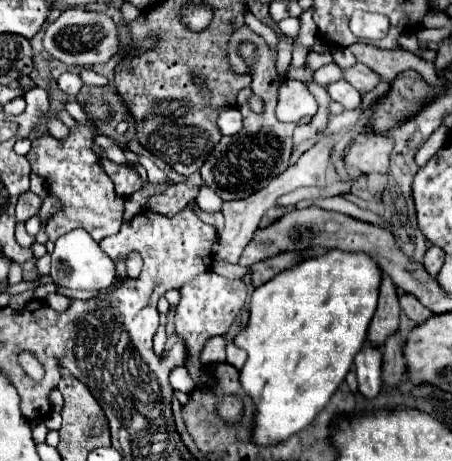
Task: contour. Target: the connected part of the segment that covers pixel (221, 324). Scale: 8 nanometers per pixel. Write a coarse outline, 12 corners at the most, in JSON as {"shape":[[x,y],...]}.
{"shape":[[211,270],[181,286],[175,330],[189,348],[189,374],[207,338],[227,332],[249,286]]}

